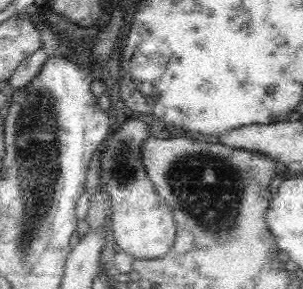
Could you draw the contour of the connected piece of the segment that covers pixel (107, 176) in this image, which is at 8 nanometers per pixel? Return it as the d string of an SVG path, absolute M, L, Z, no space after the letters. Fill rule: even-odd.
M128 118L110 138L104 142L100 172L102 186L112 204L110 210L110 238L116 250L130 254L134 260L158 260L170 252L176 242L176 220L170 214L168 206L162 206L162 198L158 196L148 172L142 164L144 144L154 138L152 126Z

